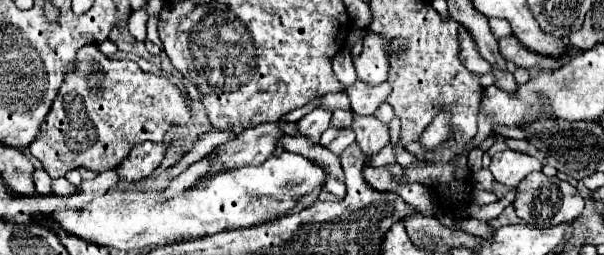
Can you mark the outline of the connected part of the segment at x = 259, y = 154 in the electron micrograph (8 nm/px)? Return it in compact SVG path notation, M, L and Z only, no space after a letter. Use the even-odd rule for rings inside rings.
M277 120L271 124L259 124L255 128L243 130L235 140L213 152L215 160L209 174L219 170L229 170L229 166L247 166L247 164L263 164L267 156L271 156L277 148L277 142L283 138L281 126L285 120Z

